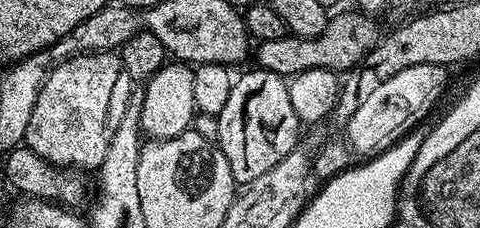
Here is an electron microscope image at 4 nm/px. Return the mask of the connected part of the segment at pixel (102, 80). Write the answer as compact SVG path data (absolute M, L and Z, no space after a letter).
M115 52L79 54L54 66L43 81L37 104L33 104L26 146L52 166L98 171L109 149L113 126L107 117L123 73L122 57Z

